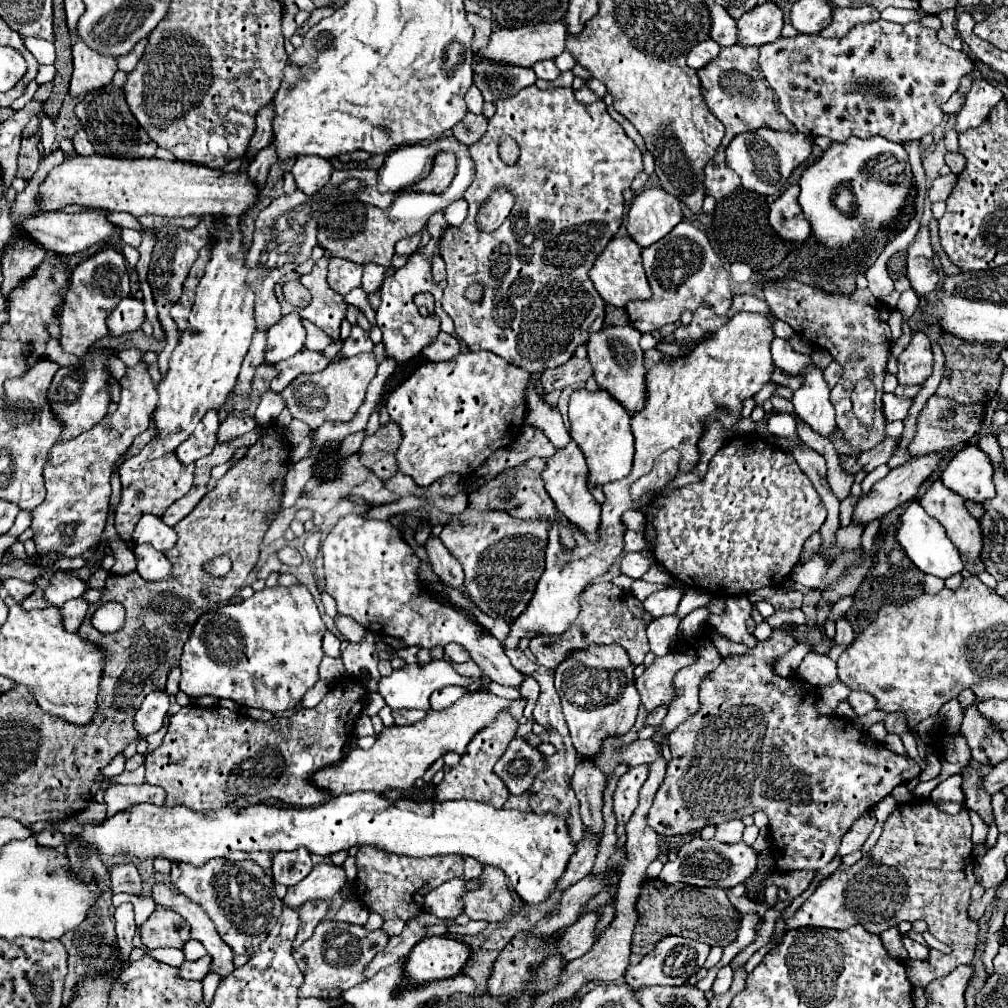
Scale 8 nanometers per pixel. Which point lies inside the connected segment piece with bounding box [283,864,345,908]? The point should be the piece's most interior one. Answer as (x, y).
(326, 880)

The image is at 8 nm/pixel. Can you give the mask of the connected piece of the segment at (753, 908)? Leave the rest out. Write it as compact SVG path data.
M728 893L729 900L739 910L740 913L746 914L748 912L758 912L762 917L767 910L772 907L767 903L757 903L747 899L745 896L735 897Z

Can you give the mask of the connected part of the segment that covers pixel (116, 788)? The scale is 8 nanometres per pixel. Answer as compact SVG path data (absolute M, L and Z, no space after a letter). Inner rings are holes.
M111 784L105 790L105 806L107 816L113 816L131 804L137 802L151 802L161 806L165 802L165 790L151 784Z

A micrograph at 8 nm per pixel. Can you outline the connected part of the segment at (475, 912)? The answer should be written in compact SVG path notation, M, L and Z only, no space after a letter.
M483 866L477 886L465 890L463 894L463 912L471 920L491 920L501 922L511 916L513 896L507 886L505 872L495 866Z

